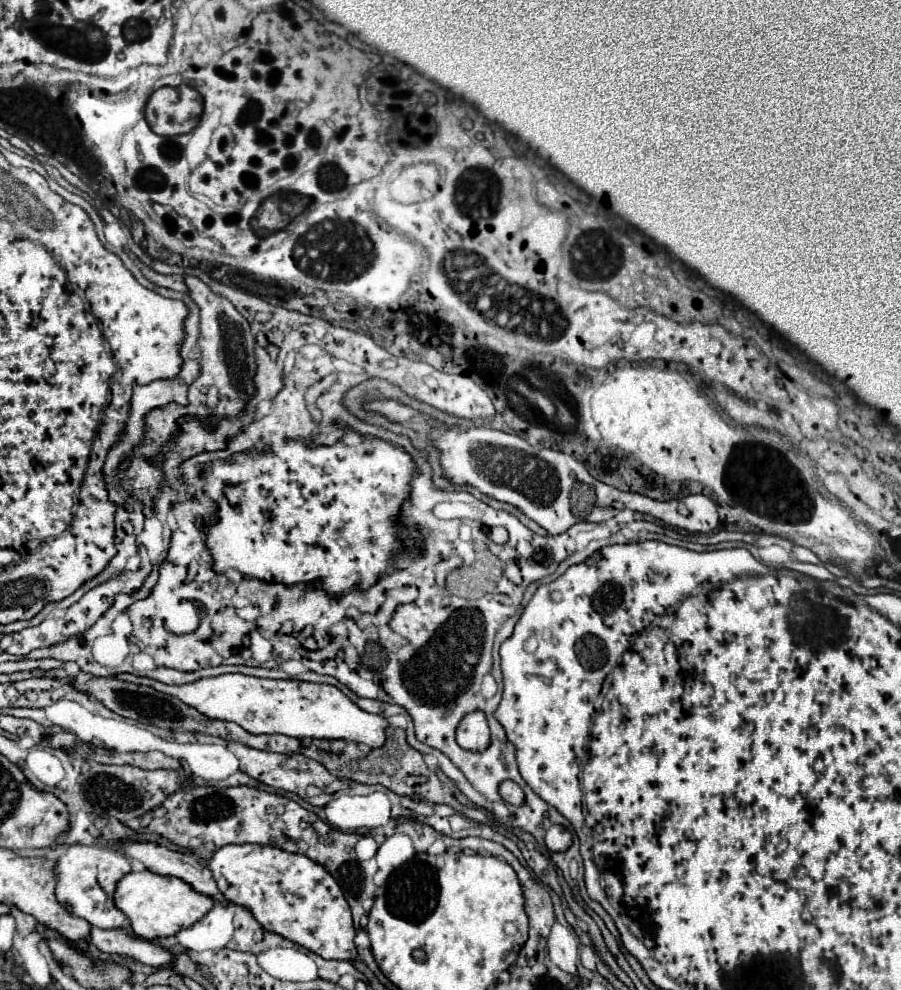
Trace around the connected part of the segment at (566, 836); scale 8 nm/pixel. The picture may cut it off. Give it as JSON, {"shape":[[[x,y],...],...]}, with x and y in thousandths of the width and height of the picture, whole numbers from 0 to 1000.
{"shape":[[[612,834],[605,842],[605,853],[612,861],[625,861],[634,855],[634,840],[627,834]]]}

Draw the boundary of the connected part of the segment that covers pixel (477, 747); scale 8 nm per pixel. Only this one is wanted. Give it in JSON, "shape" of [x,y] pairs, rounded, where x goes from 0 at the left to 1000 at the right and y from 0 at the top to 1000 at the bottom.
{"shape":[[[527,717],[518,721],[509,733],[507,733],[507,752],[523,760],[534,760],[543,754],[543,733],[538,727],[538,721],[534,717]]]}

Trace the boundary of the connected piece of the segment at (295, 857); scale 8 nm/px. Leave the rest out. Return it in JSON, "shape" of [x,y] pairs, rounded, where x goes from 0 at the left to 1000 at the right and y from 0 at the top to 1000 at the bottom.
{"shape":[[[287,853],[248,855],[236,863],[232,877],[243,895],[243,901],[252,907],[252,911],[274,917],[294,939],[310,943],[336,956],[339,960],[354,964],[356,968],[370,970],[396,968],[396,960],[392,954],[394,937],[390,931],[390,919],[381,905],[381,899],[374,893],[374,889],[367,883],[363,883],[363,879],[358,879],[358,875],[354,875],[339,863],[319,863],[319,859],[310,859],[307,855],[287,855]]]}

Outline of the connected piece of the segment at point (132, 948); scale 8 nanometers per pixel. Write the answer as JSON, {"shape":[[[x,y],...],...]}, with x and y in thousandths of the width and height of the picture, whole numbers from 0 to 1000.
{"shape":[[[103,935],[101,937],[101,954],[105,954],[112,962],[143,966],[143,968],[150,968],[170,978],[188,976],[194,970],[190,960],[181,958],[179,954],[152,947],[152,945],[143,945],[139,937],[110,939]]]}

